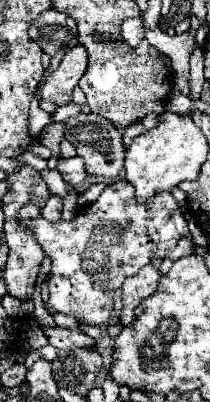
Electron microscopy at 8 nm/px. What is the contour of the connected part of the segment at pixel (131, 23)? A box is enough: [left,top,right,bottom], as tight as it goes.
[121,17,145,47]

